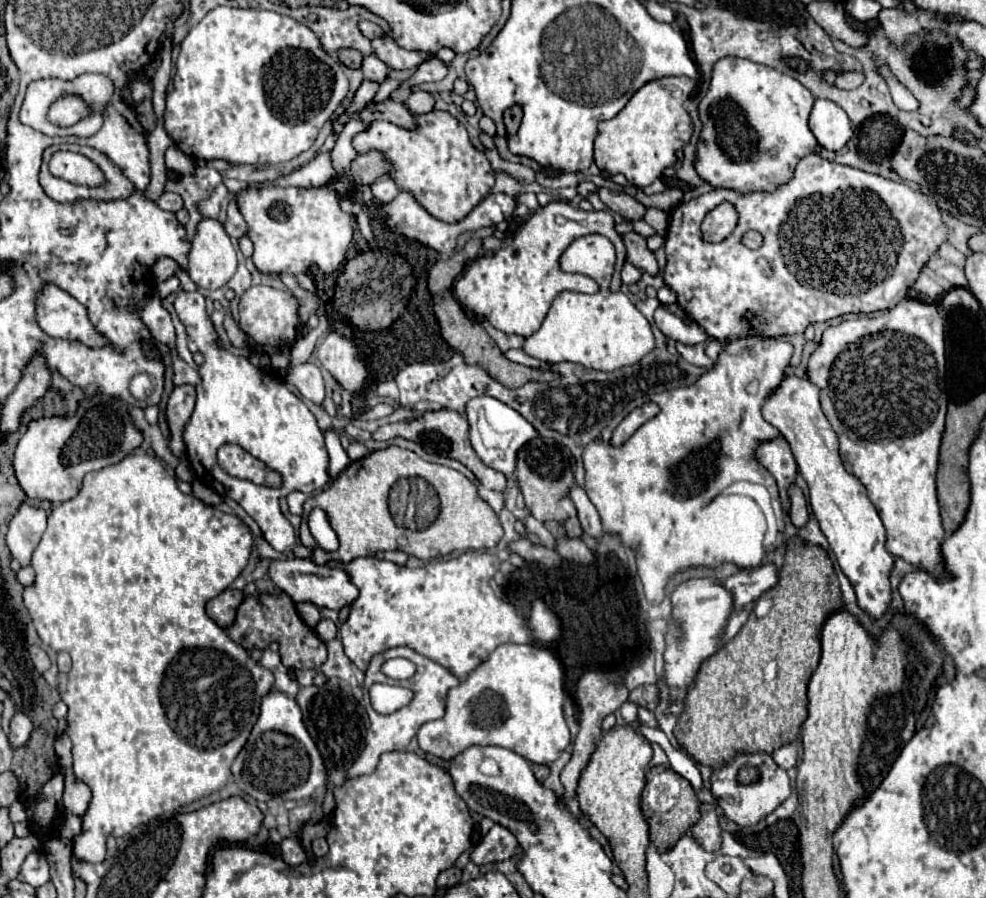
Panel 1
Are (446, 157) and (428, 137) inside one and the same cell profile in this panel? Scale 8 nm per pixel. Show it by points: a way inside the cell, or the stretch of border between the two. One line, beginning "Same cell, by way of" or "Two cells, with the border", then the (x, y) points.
Same cell, by way of (443, 142)

